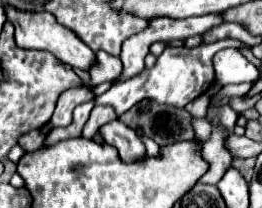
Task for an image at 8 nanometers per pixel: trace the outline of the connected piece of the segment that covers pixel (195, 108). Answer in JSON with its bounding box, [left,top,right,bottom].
[185,96,211,118]

